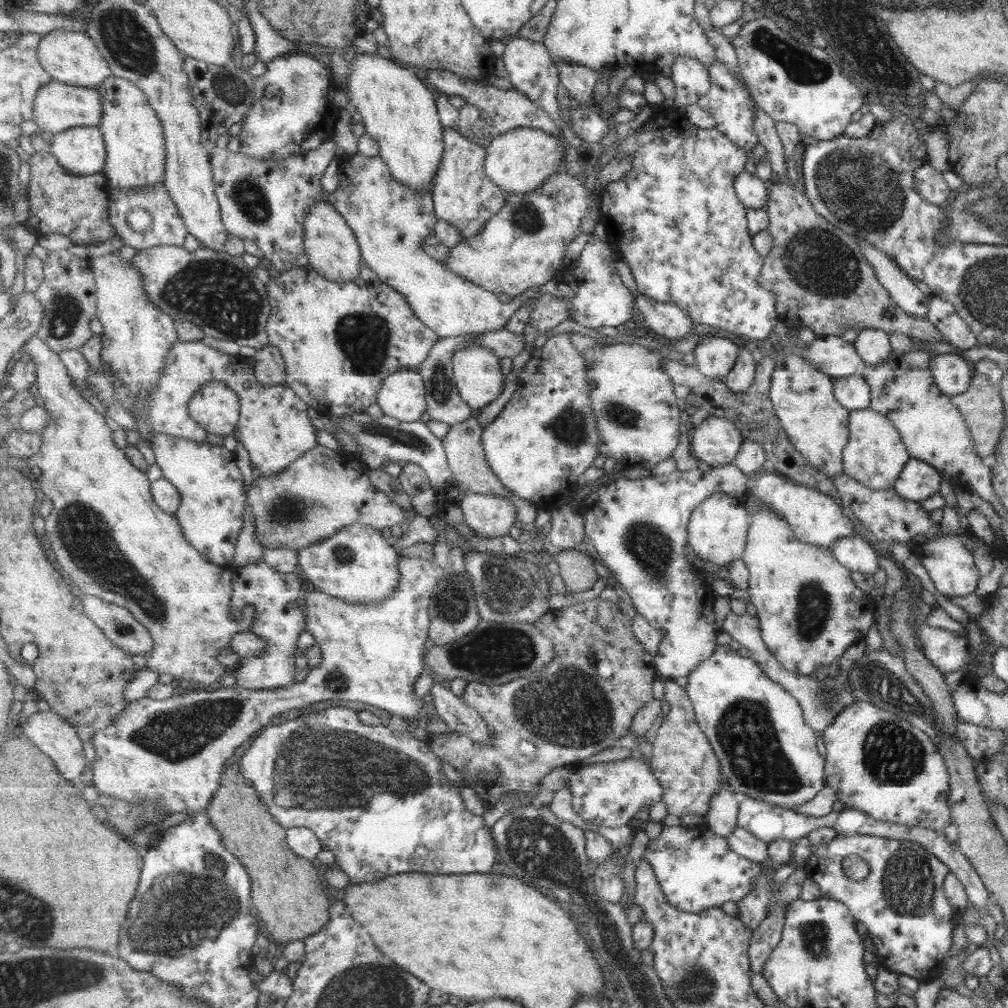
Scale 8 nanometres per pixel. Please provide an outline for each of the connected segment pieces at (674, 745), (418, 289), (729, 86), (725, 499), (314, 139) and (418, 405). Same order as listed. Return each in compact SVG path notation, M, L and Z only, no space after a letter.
M664 679L664 683L663 699L667 700L670 709L653 742L655 751L650 763L653 765L654 773L665 785L663 802L670 813L678 817L688 814L704 816L709 814L714 795L728 782L709 738L698 723L697 710L688 688L683 688L676 681L670 682L669 679Z
M362 153L346 155L340 163L340 173L342 174L342 188L338 194L332 194L332 198L328 196L328 199L348 219L348 223L357 233L364 261L379 275L382 282L404 293L418 316L422 317L422 320L430 328L436 330L440 336L456 338L464 334L504 330L506 324L512 320L512 316L522 308L523 304L531 298L538 297L539 286L534 286L526 290L524 294L513 297L510 302L502 302L495 292L486 290L482 285L468 280L467 277L460 276L453 269L446 268L444 261L436 260L434 256L426 253L425 241L435 234L440 220L435 208L433 192L414 192L412 188L401 184L393 176L382 156L370 157Z
M718 60L710 66L709 77L712 86L709 88L708 94L702 96L699 103L700 107L714 118L716 121L715 129L724 133L738 148L752 152L759 141L753 126L754 112L749 100L751 96L749 90L746 90L746 85L742 84L740 78L736 78L732 74L732 70L728 70Z
M728 494L709 496L696 511L689 526L690 545L702 558L702 562L710 562L716 566L727 566L734 561L742 559L745 554L745 546L748 542L749 532L748 510L743 502Z
M286 53L267 63L267 66L268 71L264 75L256 78L259 96L257 104L253 106L249 116L243 122L244 124L240 134L243 145L241 152L250 157L258 157L260 159L270 159L270 157L274 157L274 159L284 159L284 157L291 157L292 155L298 155L298 153L309 152L315 148L320 148L327 140L334 139L335 127L341 118L342 109L338 106L338 102L336 102L338 90L341 88L336 83L332 67L328 67L328 65L322 63L322 61L318 61L318 57L314 57L314 55L308 53Z
M402 369L387 378L378 404L388 416L418 422L429 410L428 391L420 370Z

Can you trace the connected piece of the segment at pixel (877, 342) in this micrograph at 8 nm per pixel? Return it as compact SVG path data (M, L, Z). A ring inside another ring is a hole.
M864 329L853 342L856 352L860 355L864 364L878 364L882 360L890 357L892 347L888 333L883 330Z

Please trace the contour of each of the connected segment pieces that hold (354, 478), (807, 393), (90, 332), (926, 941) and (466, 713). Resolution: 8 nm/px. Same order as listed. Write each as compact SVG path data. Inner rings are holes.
M319 444L313 451L307 452L302 458L293 462L290 467L274 475L274 477L260 477L249 489L249 500L258 524L258 540L265 548L288 548L300 551L315 545L324 539L337 535L344 527L356 523L374 526L377 529L392 528L410 524L414 520L414 513L405 510L389 493L373 483L370 477L371 468L360 454L346 454L333 448Z
M782 345L774 346L770 356L776 359L776 368L768 397L790 444L824 476L832 479L844 474L842 450L849 438L849 410L834 397L833 378L818 372L810 360L804 360Z
M68 249L50 252L45 263L45 277L37 294L46 306L46 317L38 336L46 340L54 351L82 349L90 338L94 338L96 331L92 329L92 320L98 317L99 286L94 263L90 259L80 258Z
M868 833L852 836L837 834L830 842L812 843L810 852L810 859L803 863L808 871L808 878L818 884L822 897L846 904L846 908L857 922L862 922L866 926L873 946L876 946L878 964L920 982L940 978L942 970L945 970L945 963L942 961L952 948L952 930L960 918L959 913L950 906L944 894L944 878L950 873L946 864L917 842L879 837ZM850 854L860 856L870 866L866 878L856 881L845 875L842 862Z
M434 683L431 696L435 705L433 710L439 713L452 731L480 742L494 737L494 732L488 727L481 712L468 704L463 696L454 694L450 686Z

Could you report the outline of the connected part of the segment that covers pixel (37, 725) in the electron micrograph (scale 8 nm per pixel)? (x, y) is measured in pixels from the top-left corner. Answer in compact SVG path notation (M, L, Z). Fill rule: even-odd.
M52 709L32 715L24 733L38 748L56 760L59 771L70 780L82 776L88 768L84 741L78 729Z

